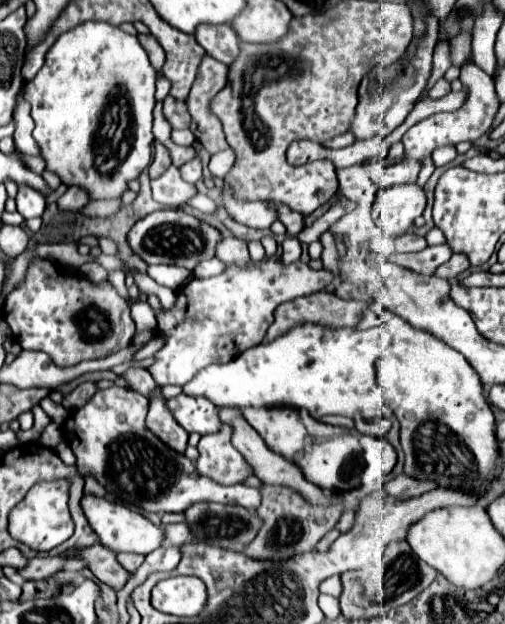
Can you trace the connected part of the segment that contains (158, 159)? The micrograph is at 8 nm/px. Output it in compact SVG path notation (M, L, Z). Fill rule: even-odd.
M155 141L155 155L153 155L153 163L149 165L149 177L151 177L151 179L159 177L169 165L171 165L169 149L163 147L159 141Z

